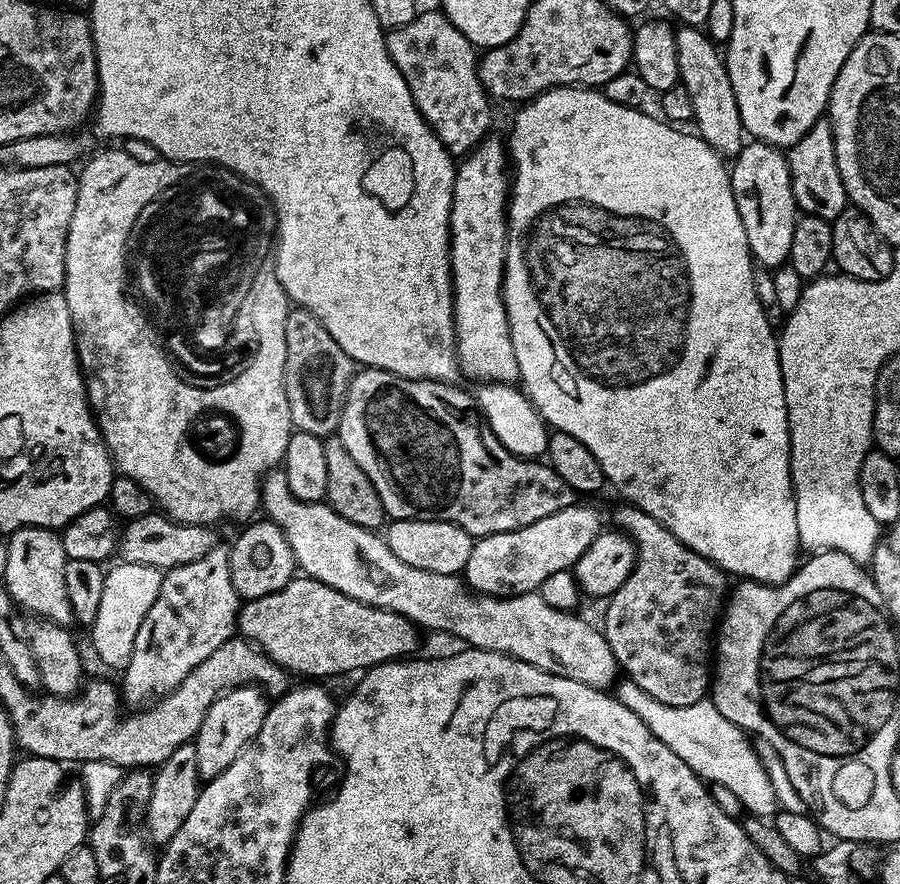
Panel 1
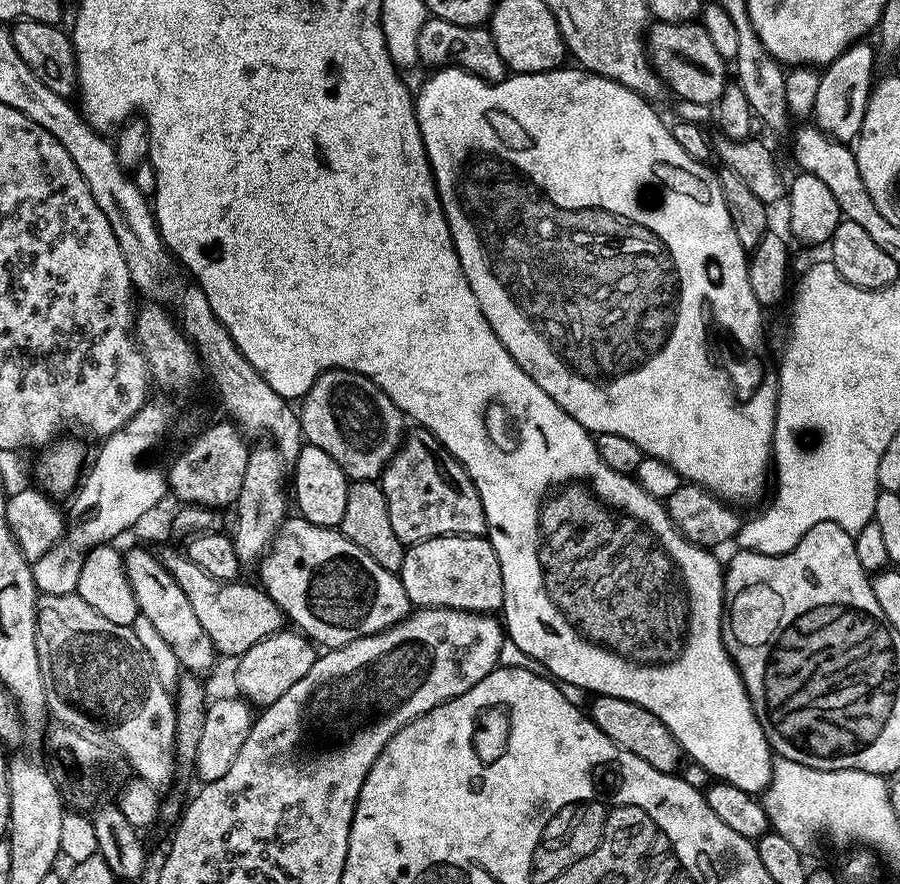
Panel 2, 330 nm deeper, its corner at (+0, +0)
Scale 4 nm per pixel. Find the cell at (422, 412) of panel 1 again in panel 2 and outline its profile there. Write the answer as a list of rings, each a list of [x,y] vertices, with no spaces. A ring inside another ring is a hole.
[[[413,427],[405,435],[378,483],[386,494],[390,526],[405,546],[439,536],[484,536],[488,531],[482,498],[470,474],[425,428]]]

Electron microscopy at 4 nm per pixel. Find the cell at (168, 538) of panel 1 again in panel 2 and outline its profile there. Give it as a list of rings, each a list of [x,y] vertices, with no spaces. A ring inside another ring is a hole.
[[[299,514],[289,515],[284,523],[281,524],[280,529],[276,531],[276,537],[272,539],[272,547],[268,549],[264,559],[259,561],[258,569],[259,568],[260,578],[263,581],[260,582],[262,583],[263,590],[267,592],[268,597],[284,611],[285,617],[287,617],[291,623],[292,620],[296,623],[293,625],[295,625],[299,631],[303,632],[313,644],[324,650],[341,648],[363,636],[378,634],[382,630],[394,626],[399,620],[404,619],[410,611],[408,595],[397,573],[391,572],[390,570],[382,570],[382,566],[378,566],[378,562],[374,562],[374,558],[370,558],[370,554],[366,554],[366,550],[358,550],[358,546],[354,546],[354,542],[350,542],[350,538],[346,538],[340,533],[339,528],[314,526],[314,522],[306,522],[303,516]]]

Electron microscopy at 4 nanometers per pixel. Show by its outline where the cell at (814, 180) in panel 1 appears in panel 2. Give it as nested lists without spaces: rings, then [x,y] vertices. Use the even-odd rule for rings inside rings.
[[[857,42],[851,44],[842,54],[838,54],[838,58],[834,58],[826,65],[823,71],[820,72],[820,81],[818,82],[818,95],[814,101],[814,110],[811,114],[811,119],[814,121],[815,127],[827,132],[836,140],[845,142],[855,141],[862,130],[862,118],[866,118],[866,106],[868,99],[872,93],[874,83],[874,75],[872,71],[876,68],[877,53],[868,45],[868,42]]]

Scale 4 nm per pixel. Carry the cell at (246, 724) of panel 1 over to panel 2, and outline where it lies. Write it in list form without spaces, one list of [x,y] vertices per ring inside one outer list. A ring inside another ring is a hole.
[[[281,630],[270,634],[264,640],[259,640],[235,661],[237,688],[235,691],[249,704],[267,706],[278,702],[278,698],[282,698],[282,694],[286,694],[286,690],[294,686],[294,682],[306,678],[310,666],[314,666],[318,655],[317,645],[299,630],[288,631]]]

